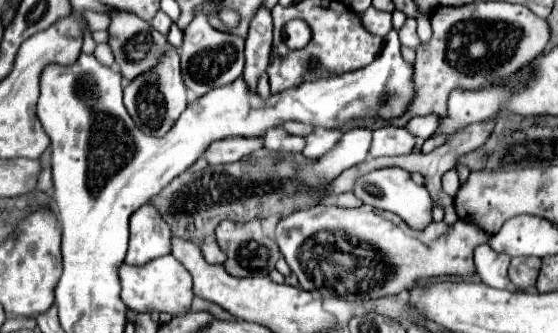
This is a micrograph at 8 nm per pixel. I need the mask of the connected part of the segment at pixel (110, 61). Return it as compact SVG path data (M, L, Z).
M98 45L96 51L94 51L94 57L96 57L98 61L102 61L104 65L108 65L108 67L114 65L114 57L112 57L112 51L110 51L108 45Z

